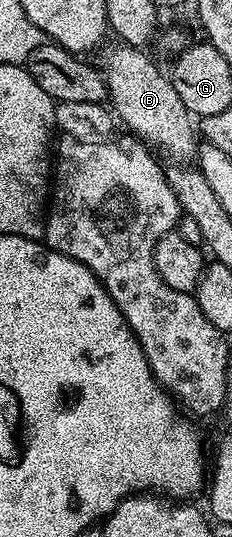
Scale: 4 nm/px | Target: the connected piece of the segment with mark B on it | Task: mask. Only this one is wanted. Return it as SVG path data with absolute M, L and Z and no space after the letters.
M118 43L101 61L107 84L109 104L114 115L130 129L136 137L150 145L157 145L174 161L183 162L197 148L197 134L192 115L173 88L170 77L155 66L140 47Z

